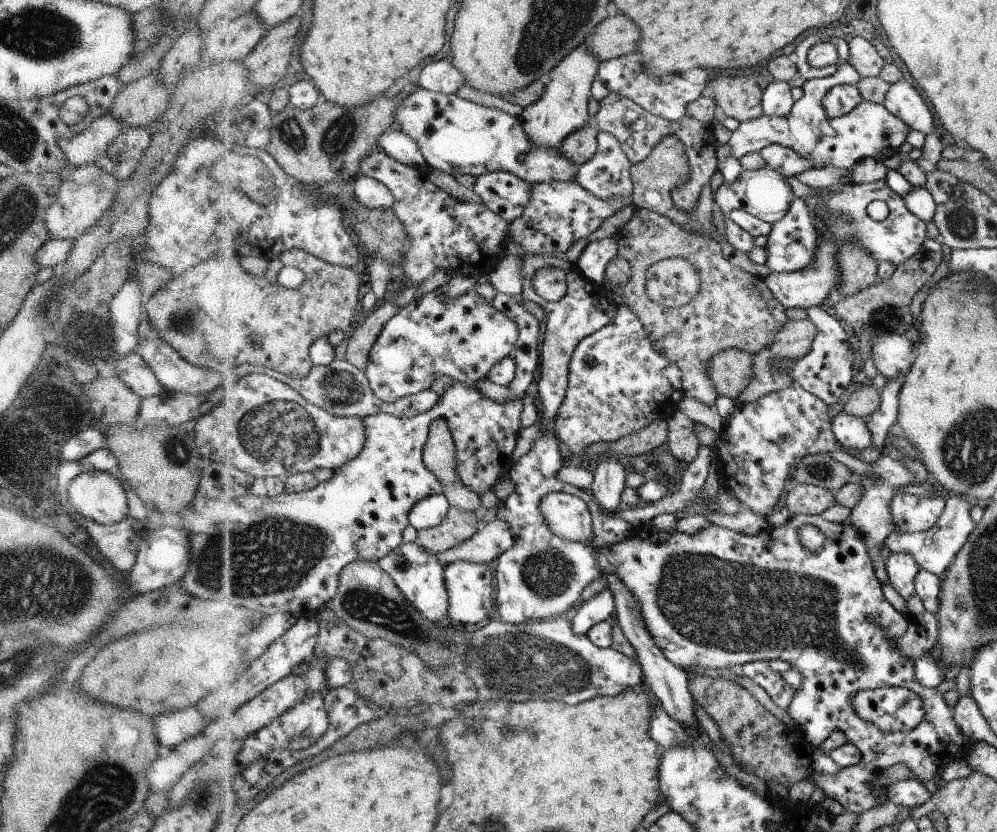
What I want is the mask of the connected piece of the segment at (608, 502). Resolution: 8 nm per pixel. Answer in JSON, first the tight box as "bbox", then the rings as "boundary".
{"bbox":[589,454,626,510],"boundary":[[[615,454],[595,461],[594,482],[589,488],[603,509],[613,510],[622,505],[621,492],[626,488],[626,472]]]}

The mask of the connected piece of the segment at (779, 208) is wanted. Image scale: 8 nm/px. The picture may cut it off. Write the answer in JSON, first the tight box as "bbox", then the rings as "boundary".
{"bbox":[714,165,794,226],"boundary":[[[768,165],[760,170],[742,171],[734,182],[722,184],[714,194],[715,204],[724,214],[732,210],[746,210],[756,218],[769,222],[769,226],[788,212],[794,197],[788,178]]]}

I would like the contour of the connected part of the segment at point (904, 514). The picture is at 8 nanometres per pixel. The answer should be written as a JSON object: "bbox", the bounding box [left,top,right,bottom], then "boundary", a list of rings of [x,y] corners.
{"bbox":[890,494,945,533],"boundary":[[[893,494],[890,514],[898,533],[918,533],[932,528],[942,516],[945,500],[912,494]]]}

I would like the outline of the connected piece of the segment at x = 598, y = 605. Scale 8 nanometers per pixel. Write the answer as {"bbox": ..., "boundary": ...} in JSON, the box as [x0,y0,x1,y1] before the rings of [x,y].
{"bbox":[572,586,615,635],"boundary":[[[606,586],[594,598],[583,601],[577,614],[572,617],[574,632],[586,635],[595,624],[611,620],[615,614],[615,608],[614,596]]]}

